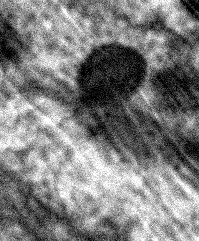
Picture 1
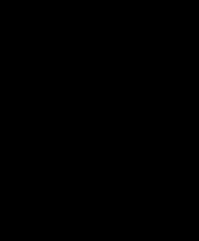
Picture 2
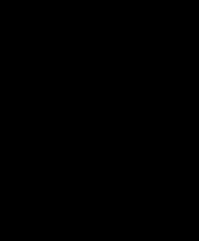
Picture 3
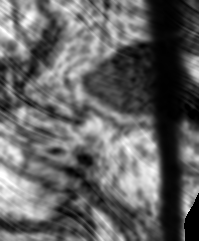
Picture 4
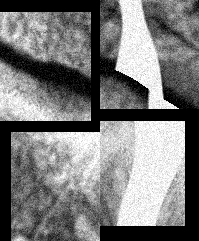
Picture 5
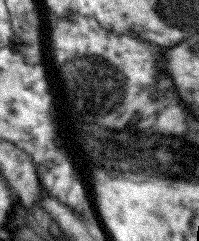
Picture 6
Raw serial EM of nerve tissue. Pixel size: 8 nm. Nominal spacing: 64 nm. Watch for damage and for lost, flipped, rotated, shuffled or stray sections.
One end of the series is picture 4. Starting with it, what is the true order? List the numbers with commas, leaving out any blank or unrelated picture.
4, 5, 1, 6

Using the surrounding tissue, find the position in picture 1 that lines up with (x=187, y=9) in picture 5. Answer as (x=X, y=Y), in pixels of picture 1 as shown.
(x=174, y=2)

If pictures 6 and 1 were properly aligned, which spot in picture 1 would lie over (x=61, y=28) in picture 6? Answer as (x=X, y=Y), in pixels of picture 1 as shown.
(x=85, y=25)

